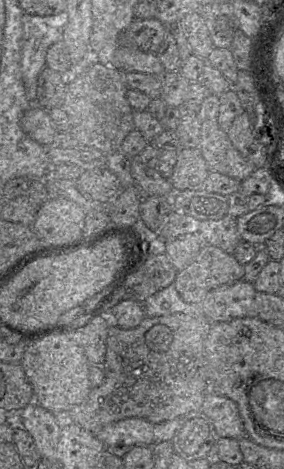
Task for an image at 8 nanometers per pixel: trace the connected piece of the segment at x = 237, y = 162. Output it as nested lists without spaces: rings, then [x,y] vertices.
[[[209,94],[199,107],[199,149],[210,172],[243,181],[256,167],[234,147],[228,134],[219,126],[219,107],[219,96],[215,94]]]

